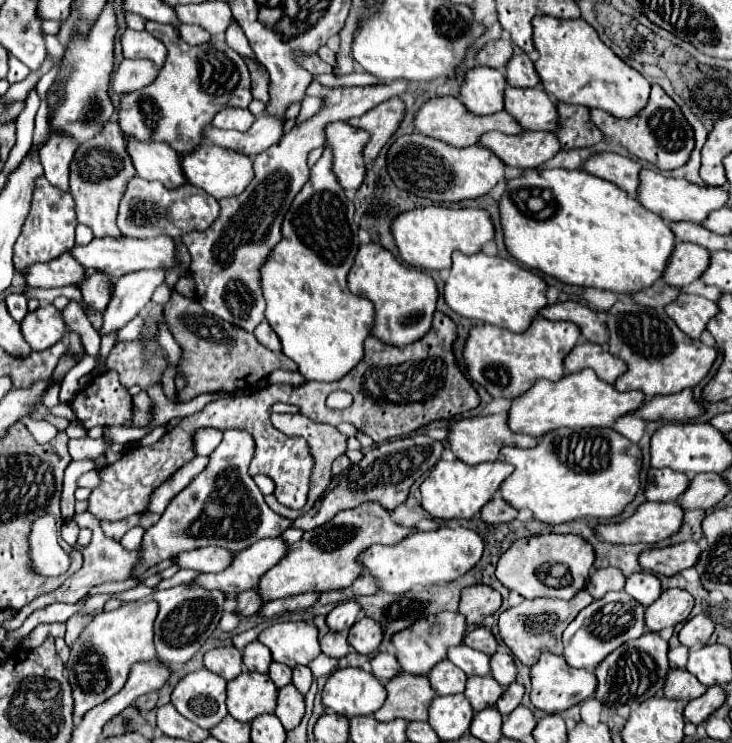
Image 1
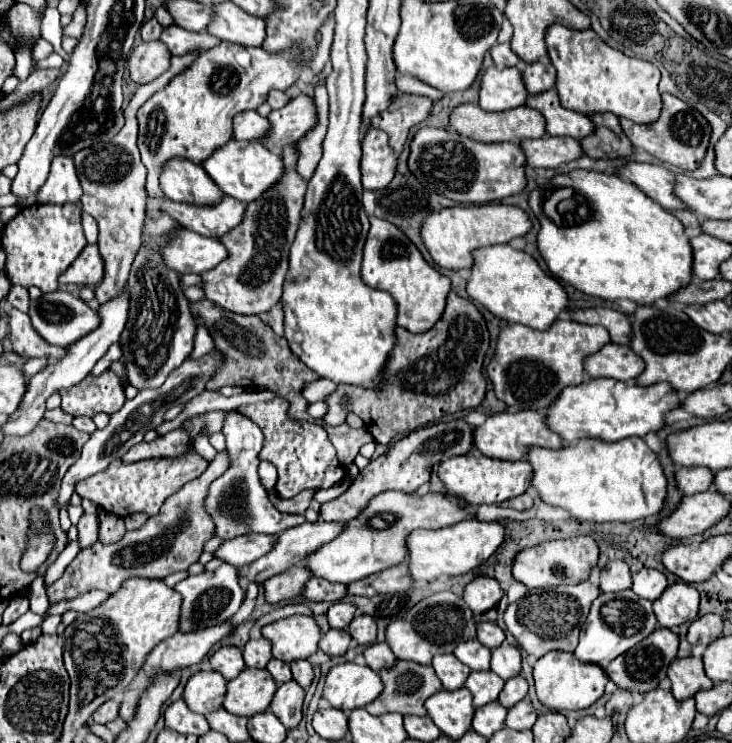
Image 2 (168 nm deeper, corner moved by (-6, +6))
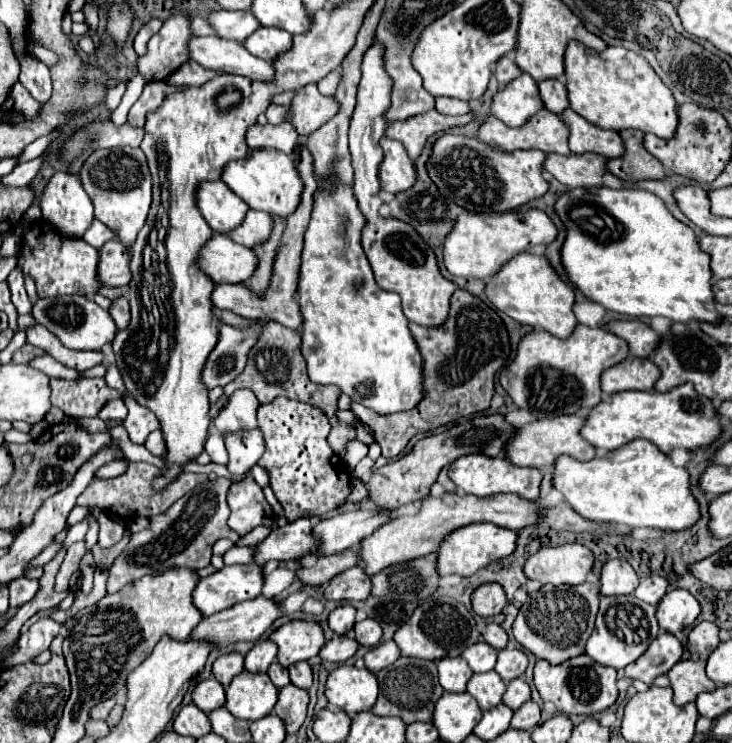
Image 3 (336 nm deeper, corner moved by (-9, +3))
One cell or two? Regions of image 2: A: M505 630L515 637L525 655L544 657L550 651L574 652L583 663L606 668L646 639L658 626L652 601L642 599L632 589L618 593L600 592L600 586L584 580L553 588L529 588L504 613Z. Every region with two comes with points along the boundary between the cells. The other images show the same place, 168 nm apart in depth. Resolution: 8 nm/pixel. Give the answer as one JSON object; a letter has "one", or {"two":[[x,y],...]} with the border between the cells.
{"A":{"two":[[600,592],[592,601],[589,612],[581,625],[574,652]]}}

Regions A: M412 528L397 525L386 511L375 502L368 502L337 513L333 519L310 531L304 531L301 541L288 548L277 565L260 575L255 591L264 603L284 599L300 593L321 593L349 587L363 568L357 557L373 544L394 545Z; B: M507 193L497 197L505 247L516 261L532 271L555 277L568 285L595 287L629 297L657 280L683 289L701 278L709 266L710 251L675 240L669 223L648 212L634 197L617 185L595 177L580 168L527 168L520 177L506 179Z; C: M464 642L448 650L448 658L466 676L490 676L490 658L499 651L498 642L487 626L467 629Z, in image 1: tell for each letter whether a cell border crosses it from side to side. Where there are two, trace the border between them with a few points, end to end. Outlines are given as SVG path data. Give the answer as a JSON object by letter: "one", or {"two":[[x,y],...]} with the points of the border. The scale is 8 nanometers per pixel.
{"A":"one","B":{"two":[[676,240],[660,274],[660,279]]},"C":{"two":[[463,644],[480,650],[489,658]]}}

